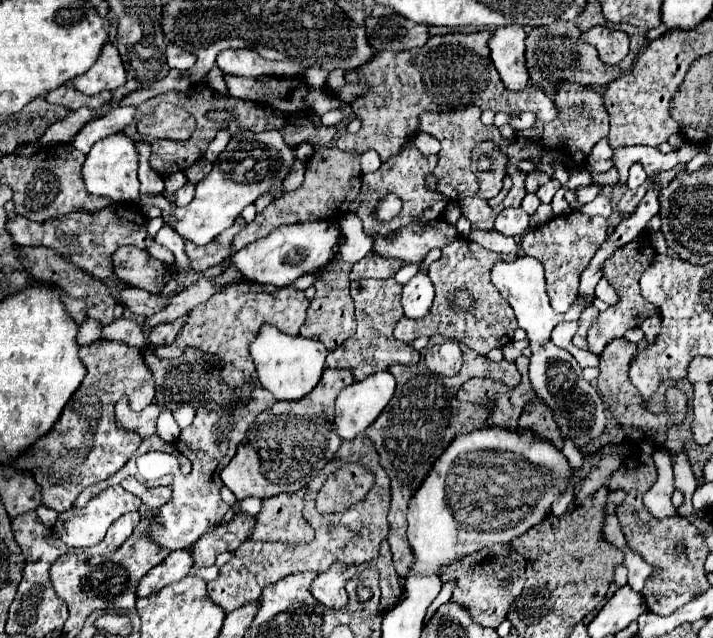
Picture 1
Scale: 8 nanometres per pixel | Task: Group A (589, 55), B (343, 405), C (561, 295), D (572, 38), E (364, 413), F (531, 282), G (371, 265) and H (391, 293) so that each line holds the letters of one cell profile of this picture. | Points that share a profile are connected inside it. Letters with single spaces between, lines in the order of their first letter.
A D
B E
C
F
G
H

